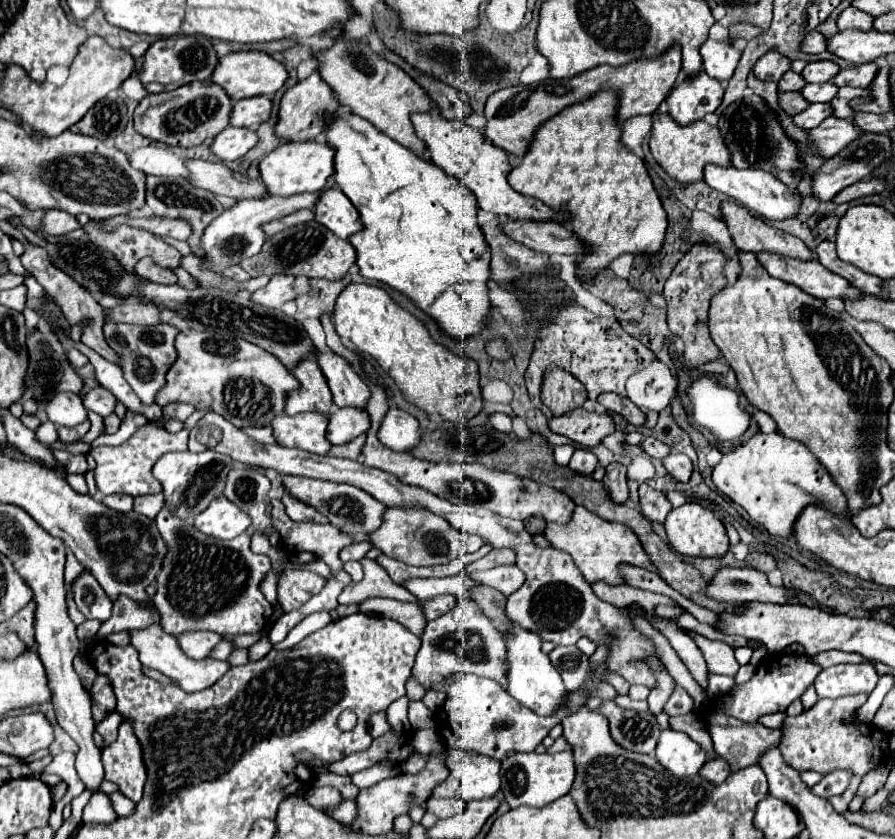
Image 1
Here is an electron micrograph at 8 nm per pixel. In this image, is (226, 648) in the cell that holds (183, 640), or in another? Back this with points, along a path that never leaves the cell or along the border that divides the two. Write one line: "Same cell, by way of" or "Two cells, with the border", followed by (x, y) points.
Two cells, with the border (209, 658), (209, 652), (212, 651), (212, 649), (218, 643), (221, 643), (224, 640)

